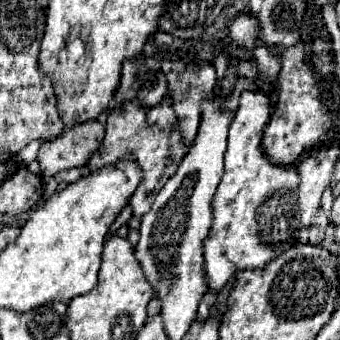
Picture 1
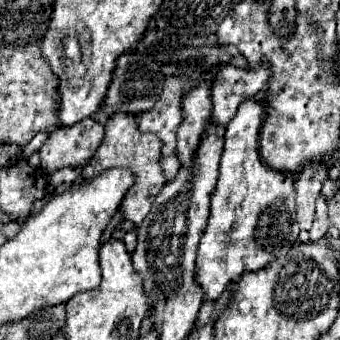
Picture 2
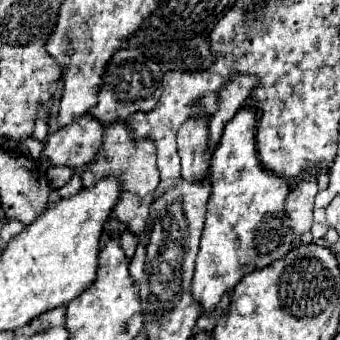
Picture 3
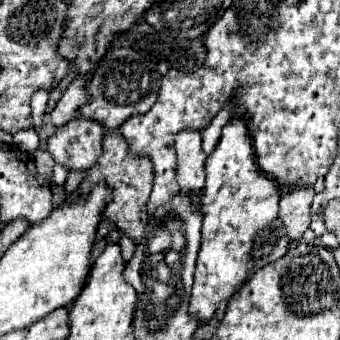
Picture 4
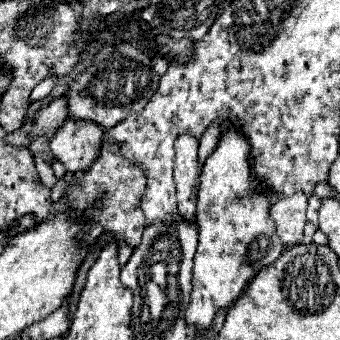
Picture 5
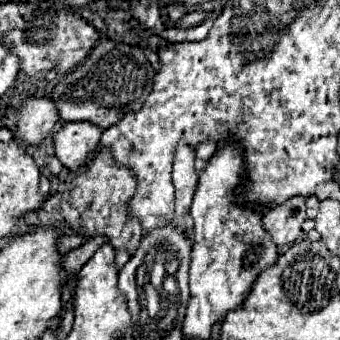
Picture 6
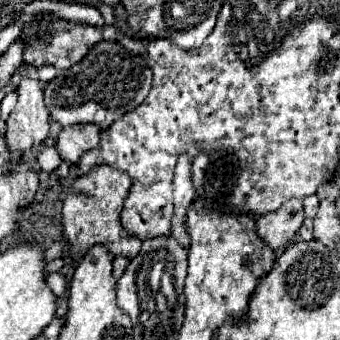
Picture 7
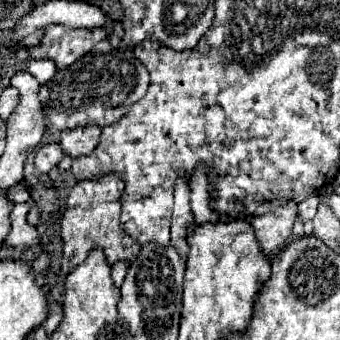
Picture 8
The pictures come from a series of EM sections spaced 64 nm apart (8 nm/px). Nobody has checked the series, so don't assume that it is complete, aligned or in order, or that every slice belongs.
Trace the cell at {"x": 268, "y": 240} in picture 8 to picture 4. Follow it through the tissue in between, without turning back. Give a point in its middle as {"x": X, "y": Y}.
{"x": 294, "y": 210}

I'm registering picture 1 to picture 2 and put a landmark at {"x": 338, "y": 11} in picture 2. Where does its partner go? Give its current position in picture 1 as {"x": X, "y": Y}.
{"x": 338, "y": 11}

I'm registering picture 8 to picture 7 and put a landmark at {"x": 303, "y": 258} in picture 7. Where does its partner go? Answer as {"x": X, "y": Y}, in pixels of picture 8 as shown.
{"x": 303, "y": 258}

